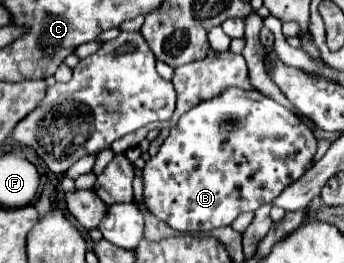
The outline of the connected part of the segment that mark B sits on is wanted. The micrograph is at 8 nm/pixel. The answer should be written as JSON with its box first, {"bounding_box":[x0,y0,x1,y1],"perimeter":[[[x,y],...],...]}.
{"bounding_box":[143,88,317,230],"perimeter":[[[229,88],[225,90],[221,96],[217,98],[211,98],[211,100],[205,100],[201,102],[197,108],[189,110],[185,116],[181,116],[181,120],[177,122],[177,126],[171,128],[167,140],[161,144],[157,156],[149,158],[145,168],[143,168],[143,184],[145,184],[145,202],[151,210],[153,216],[165,220],[169,226],[173,226],[175,230],[211,230],[211,228],[217,228],[217,226],[227,226],[231,224],[241,212],[255,212],[259,206],[263,204],[271,203],[277,195],[280,194],[289,186],[293,184],[295,180],[299,180],[311,166],[313,166],[313,160],[315,160],[315,152],[317,152],[317,140],[313,136],[313,132],[287,108],[283,108],[281,104],[273,102],[271,98],[267,98],[265,94],[253,90],[253,92],[245,92],[245,90],[239,90],[239,88]]]}

